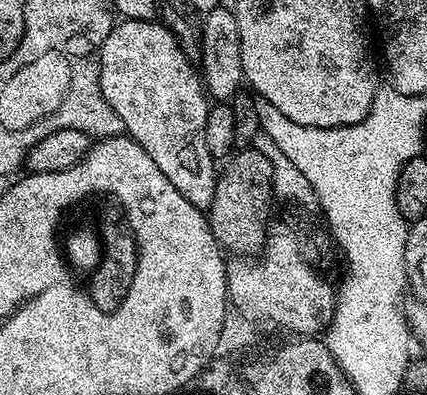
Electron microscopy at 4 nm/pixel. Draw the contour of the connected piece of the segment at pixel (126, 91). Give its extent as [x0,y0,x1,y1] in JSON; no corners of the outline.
[100,20,216,211]

